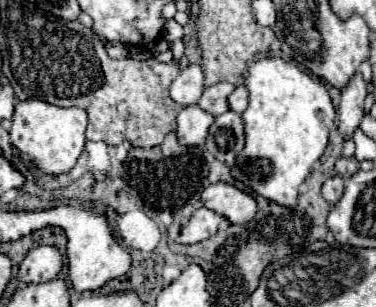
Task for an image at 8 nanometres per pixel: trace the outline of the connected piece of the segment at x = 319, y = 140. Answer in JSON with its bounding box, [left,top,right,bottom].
[232,58,336,206]

